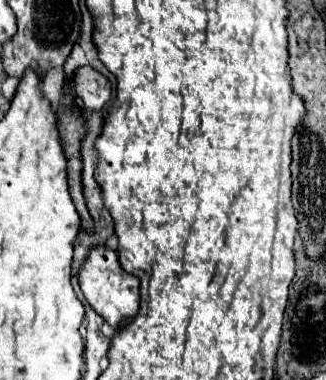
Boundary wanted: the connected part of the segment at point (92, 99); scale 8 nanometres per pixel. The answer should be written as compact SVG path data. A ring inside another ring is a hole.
M85 65L75 71L75 91L81 97L85 109L101 111L111 99L111 83L105 75Z

